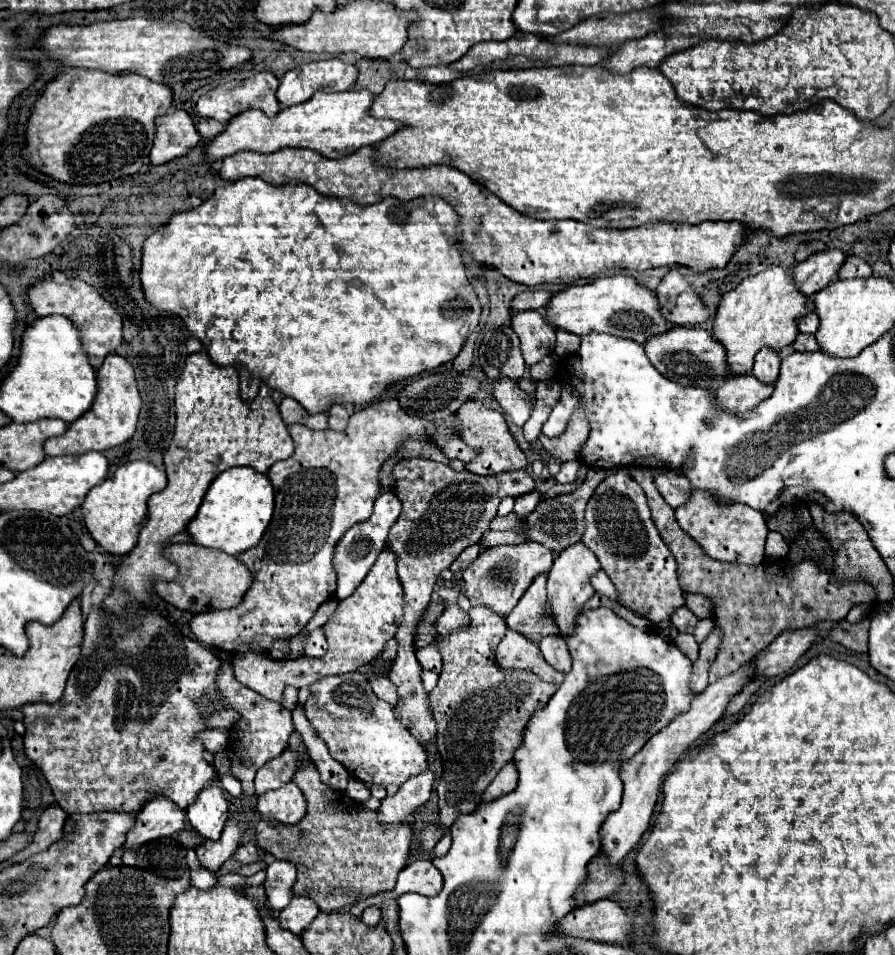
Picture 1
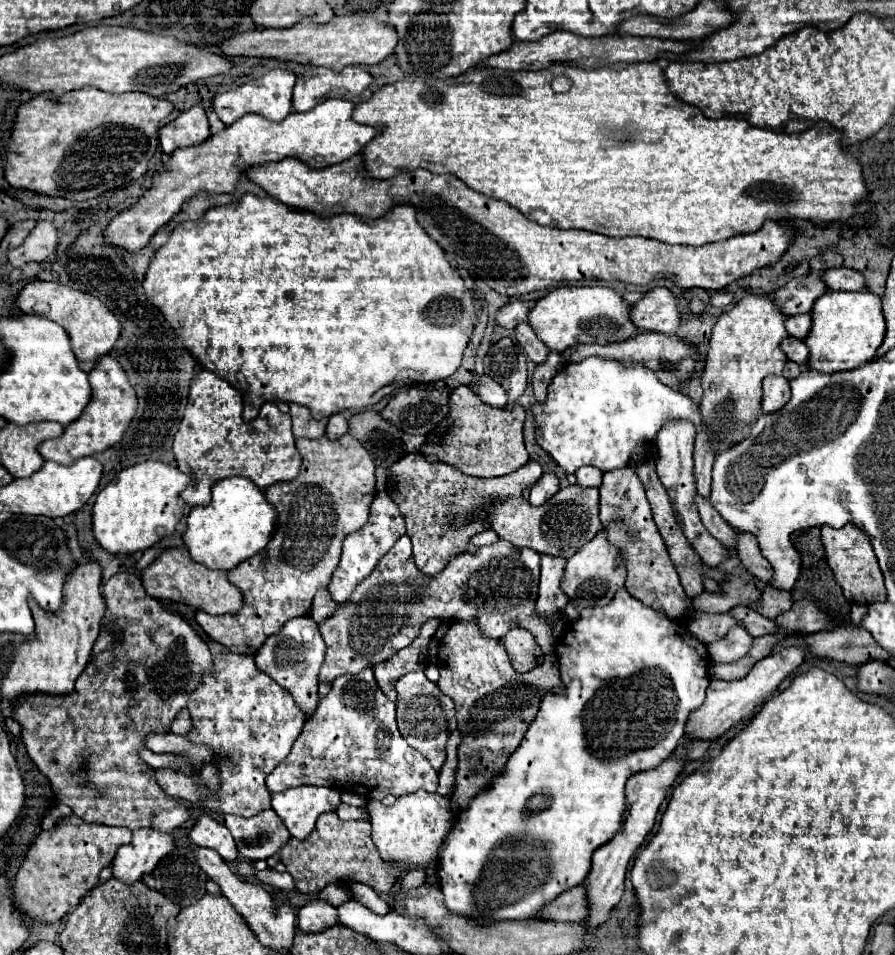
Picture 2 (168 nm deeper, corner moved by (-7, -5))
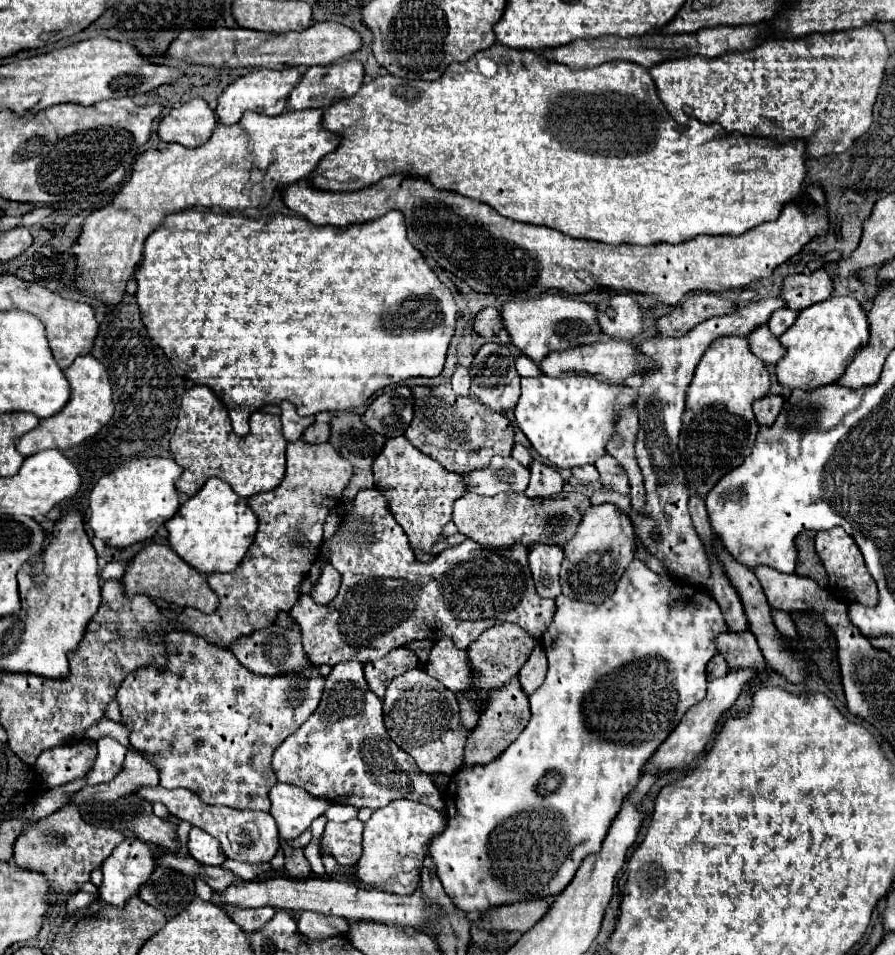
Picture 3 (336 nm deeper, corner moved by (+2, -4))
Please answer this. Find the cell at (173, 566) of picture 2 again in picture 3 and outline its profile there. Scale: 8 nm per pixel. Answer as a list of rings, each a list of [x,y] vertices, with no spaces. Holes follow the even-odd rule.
[[[152,543],[144,547],[132,561],[130,567],[126,567],[126,575],[122,577],[122,585],[126,595],[136,595],[144,593],[148,597],[160,597],[168,603],[176,603],[180,607],[194,607],[202,613],[214,613],[220,599],[218,595],[210,589],[206,577],[198,573],[194,567],[190,567],[186,561],[182,561],[170,547]]]

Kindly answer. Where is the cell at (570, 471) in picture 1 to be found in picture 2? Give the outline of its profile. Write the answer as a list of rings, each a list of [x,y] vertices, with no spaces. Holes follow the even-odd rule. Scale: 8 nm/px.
[[[583,466],[575,472],[577,476],[577,482],[581,486],[593,486],[593,488],[599,488],[601,486],[601,476],[603,472],[599,468],[593,468],[593,466]]]

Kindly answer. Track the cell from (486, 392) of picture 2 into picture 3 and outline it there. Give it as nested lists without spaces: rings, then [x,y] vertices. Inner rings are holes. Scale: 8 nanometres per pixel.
[[[456,365],[456,371],[452,375],[452,389],[462,397],[470,397],[470,383],[472,383],[472,377],[468,369],[462,365]]]

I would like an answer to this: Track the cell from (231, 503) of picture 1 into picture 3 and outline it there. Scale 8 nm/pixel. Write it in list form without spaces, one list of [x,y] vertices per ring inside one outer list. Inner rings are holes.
[[[212,477],[176,511],[166,529],[170,547],[188,565],[208,575],[214,571],[232,571],[242,561],[258,531],[258,519],[246,499],[238,497],[222,479]]]

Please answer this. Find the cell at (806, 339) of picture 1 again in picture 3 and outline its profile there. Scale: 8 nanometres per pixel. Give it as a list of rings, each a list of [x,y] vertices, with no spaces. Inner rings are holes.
[[[762,325],[758,329],[754,329],[750,335],[750,349],[754,349],[754,355],[758,355],[760,359],[764,359],[766,363],[778,363],[784,355],[786,355],[786,347],[778,341],[778,337],[774,337],[768,329],[768,325]]]

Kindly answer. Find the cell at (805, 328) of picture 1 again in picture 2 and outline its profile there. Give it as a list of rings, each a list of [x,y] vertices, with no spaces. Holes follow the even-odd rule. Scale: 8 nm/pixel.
[[[799,314],[799,316],[787,318],[789,336],[795,336],[795,338],[803,340],[803,336],[807,336],[809,330],[811,330],[811,316],[809,314]]]

